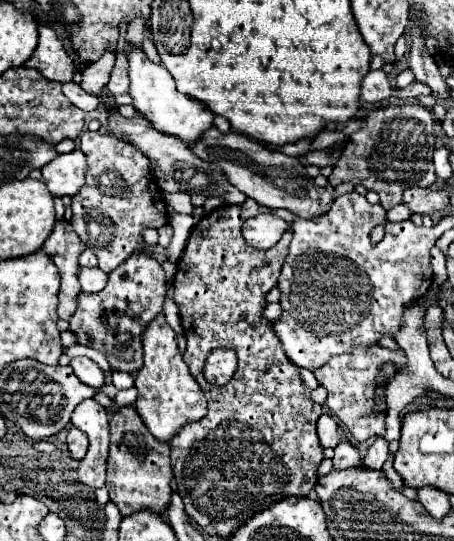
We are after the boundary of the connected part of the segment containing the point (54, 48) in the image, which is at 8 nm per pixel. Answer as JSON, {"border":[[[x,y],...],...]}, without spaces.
{"border":[[[40,26],[38,32],[40,32],[38,46],[24,66],[36,68],[48,80],[56,80],[56,82],[72,80],[76,72],[76,64],[68,56],[58,34],[50,26]]]}

